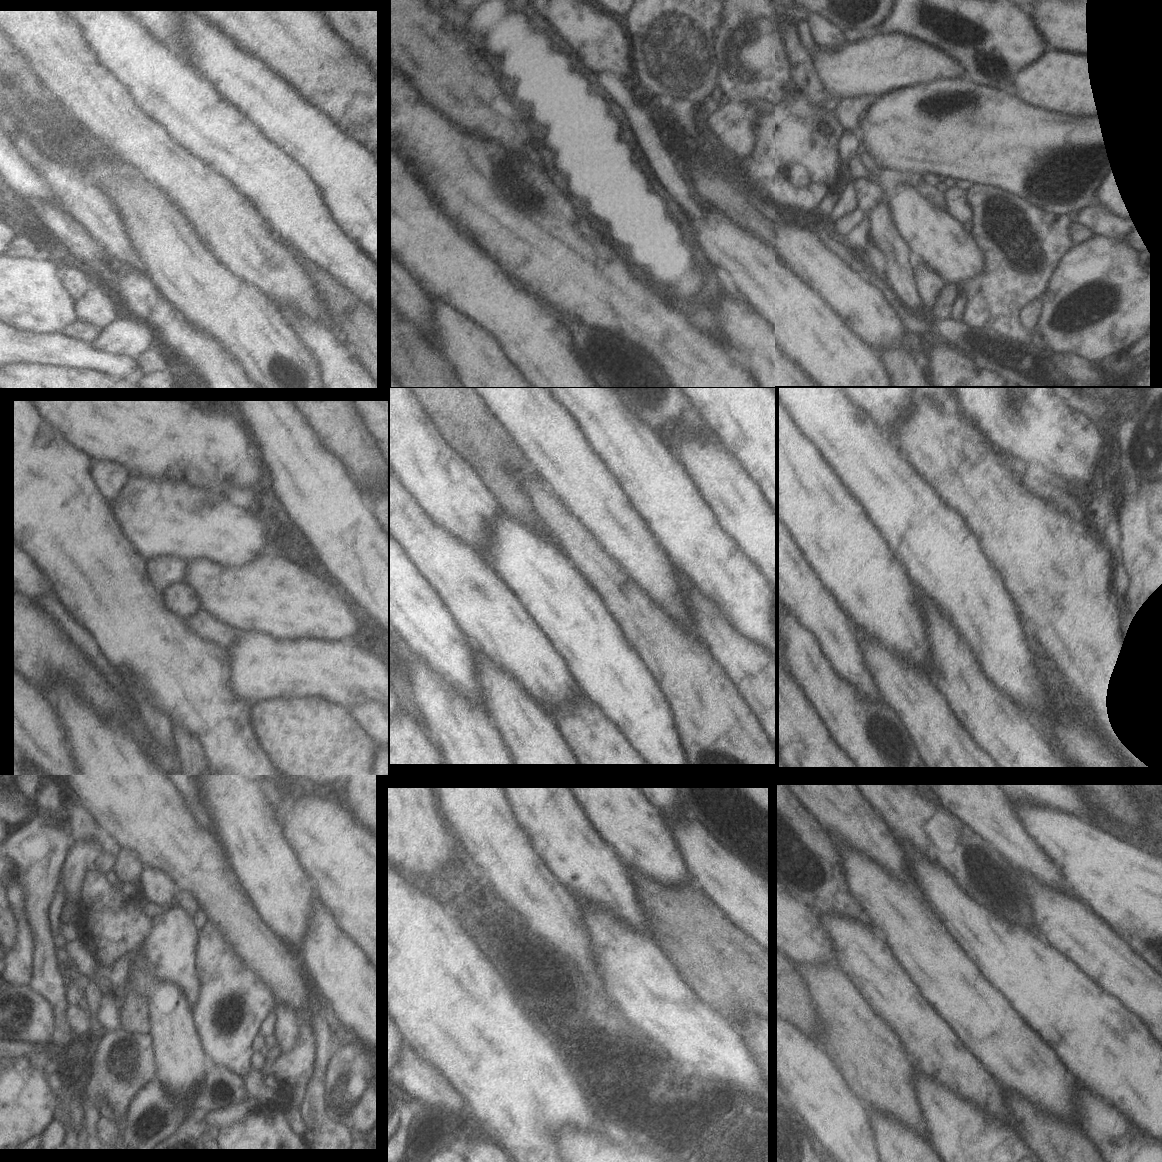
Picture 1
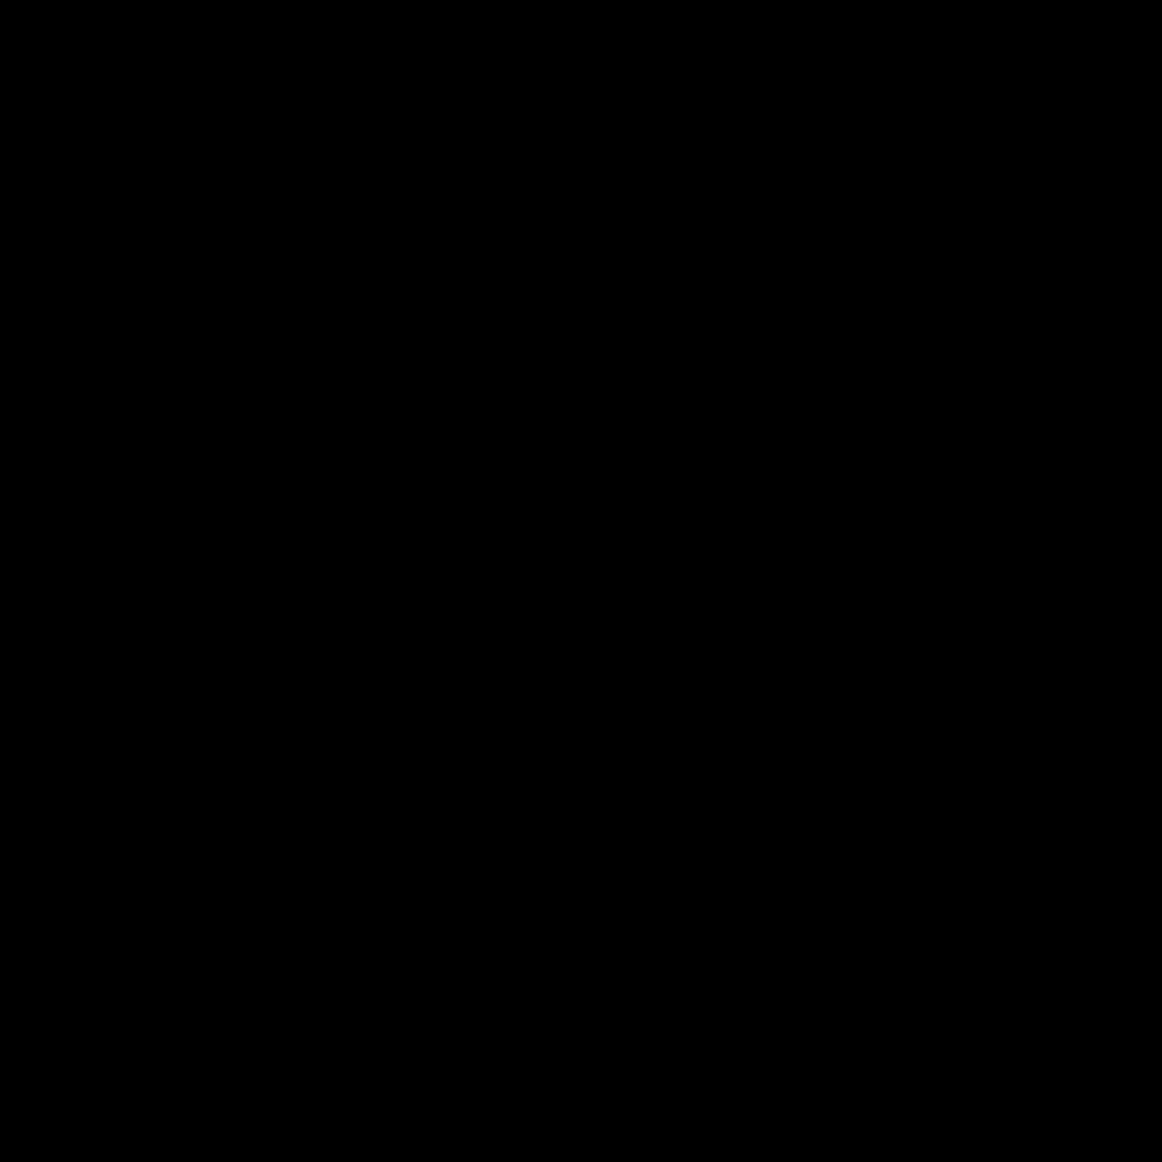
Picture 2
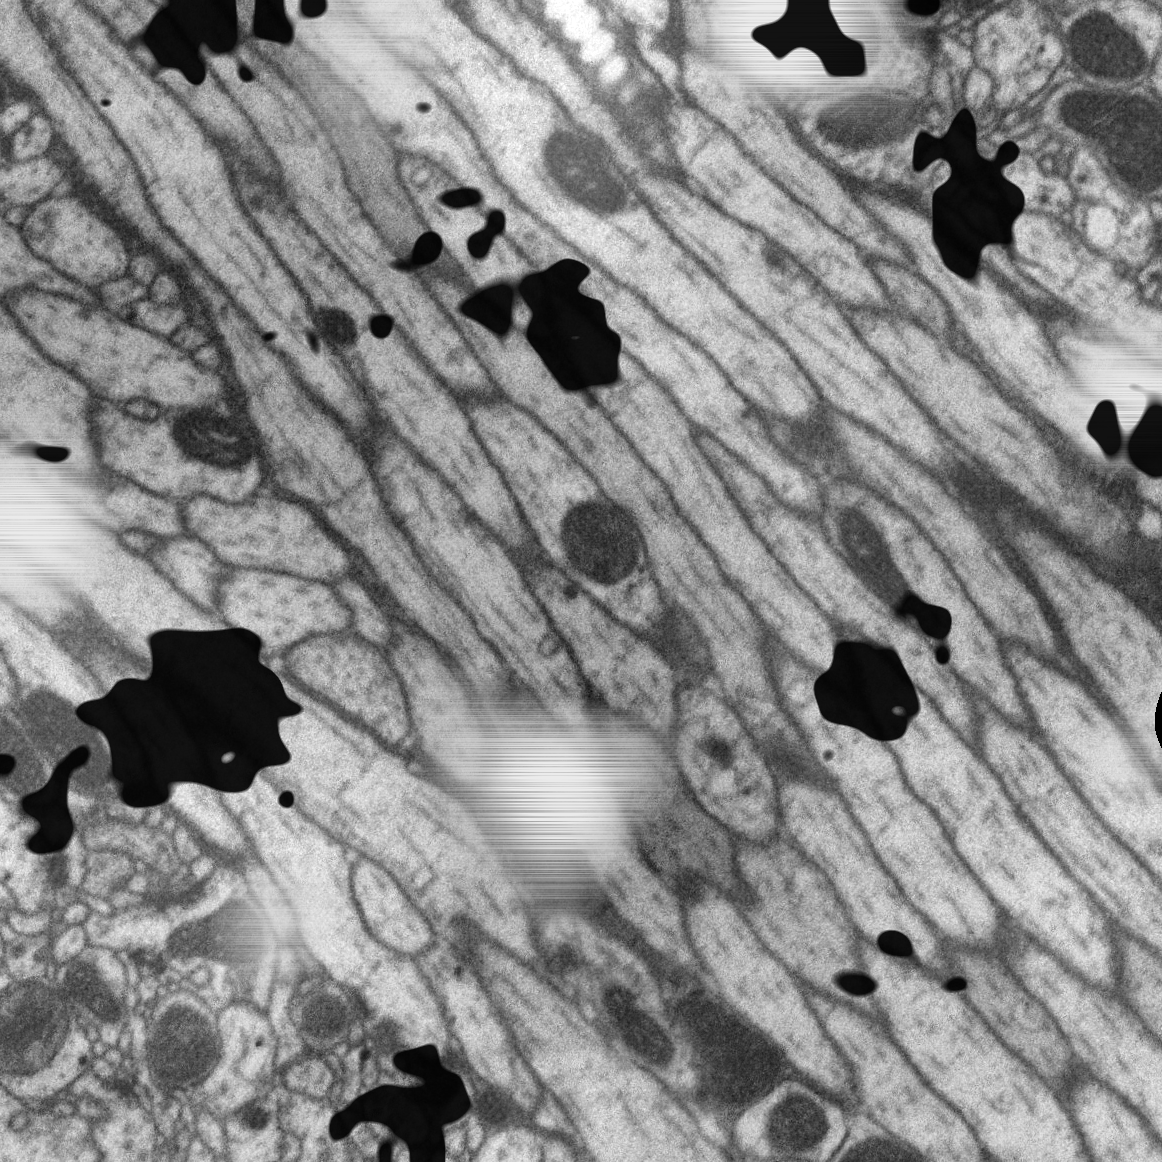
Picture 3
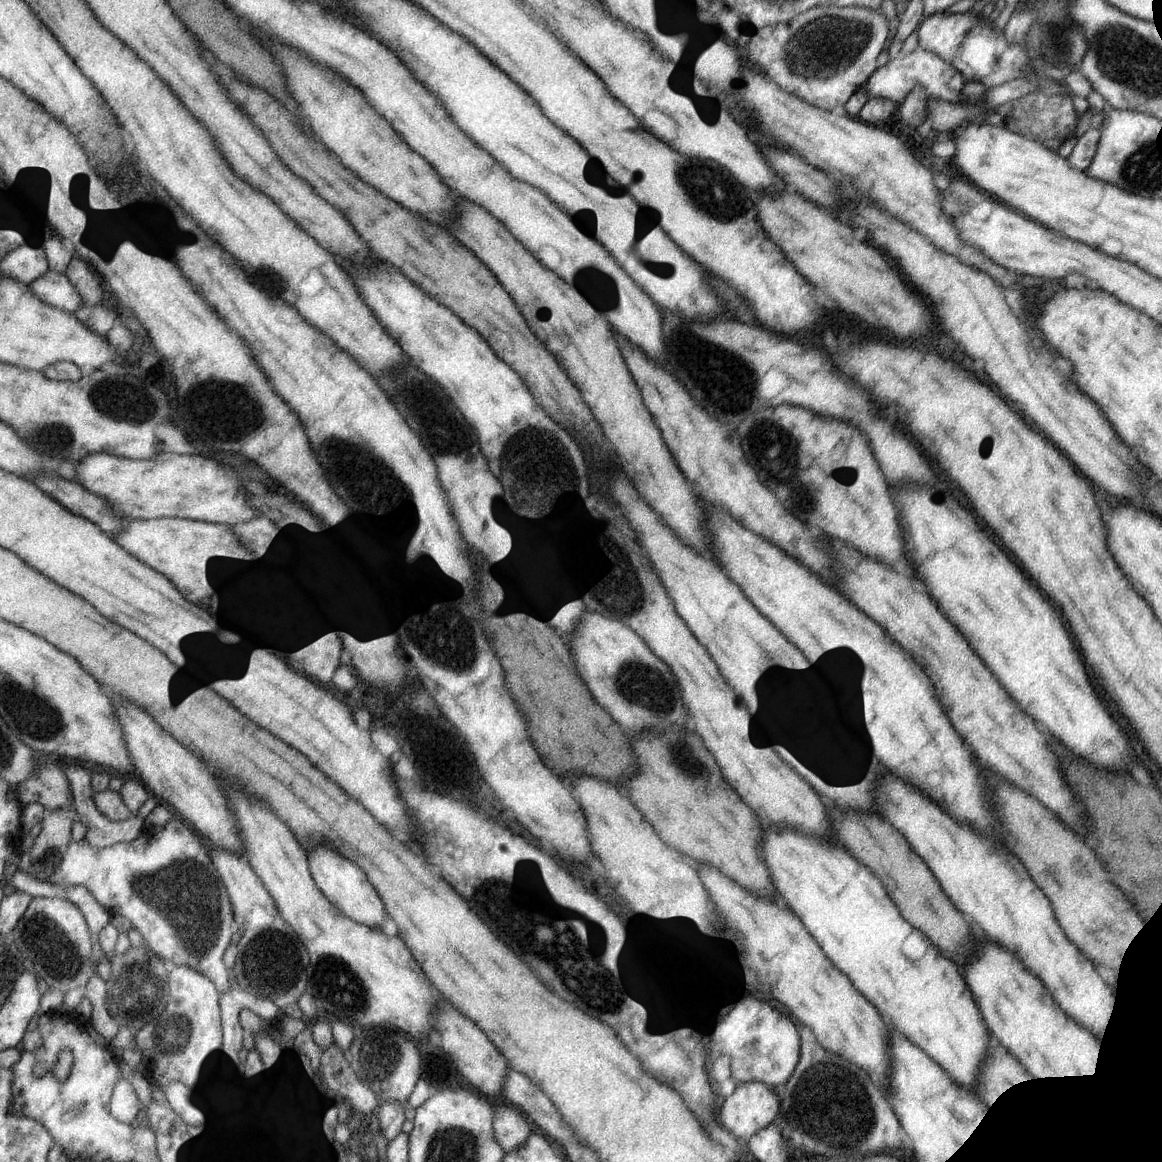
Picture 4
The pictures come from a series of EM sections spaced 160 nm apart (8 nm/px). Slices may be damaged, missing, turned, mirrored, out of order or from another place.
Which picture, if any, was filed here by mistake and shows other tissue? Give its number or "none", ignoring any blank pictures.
none

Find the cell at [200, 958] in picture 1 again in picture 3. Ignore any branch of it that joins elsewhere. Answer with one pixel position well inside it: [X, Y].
[291, 1047]

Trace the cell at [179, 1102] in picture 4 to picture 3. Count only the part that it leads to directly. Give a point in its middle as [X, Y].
[210, 1128]

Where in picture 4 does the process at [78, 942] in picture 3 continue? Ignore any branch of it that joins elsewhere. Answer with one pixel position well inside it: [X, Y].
[12, 907]

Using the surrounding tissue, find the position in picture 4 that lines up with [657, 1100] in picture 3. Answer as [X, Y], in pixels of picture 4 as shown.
[610, 1043]

